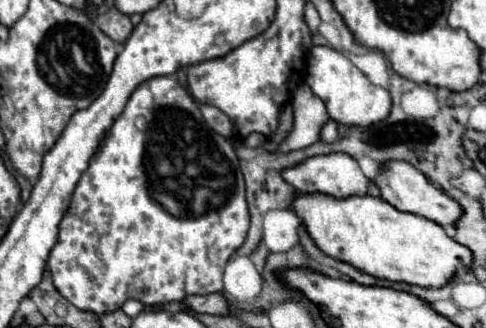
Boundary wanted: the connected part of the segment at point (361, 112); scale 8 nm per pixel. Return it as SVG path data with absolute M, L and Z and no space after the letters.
M312 47L308 55L306 83L312 93L320 97L328 109L328 115L342 125L372 125L390 113L390 93L384 87L370 83L370 79L340 51L332 47Z

